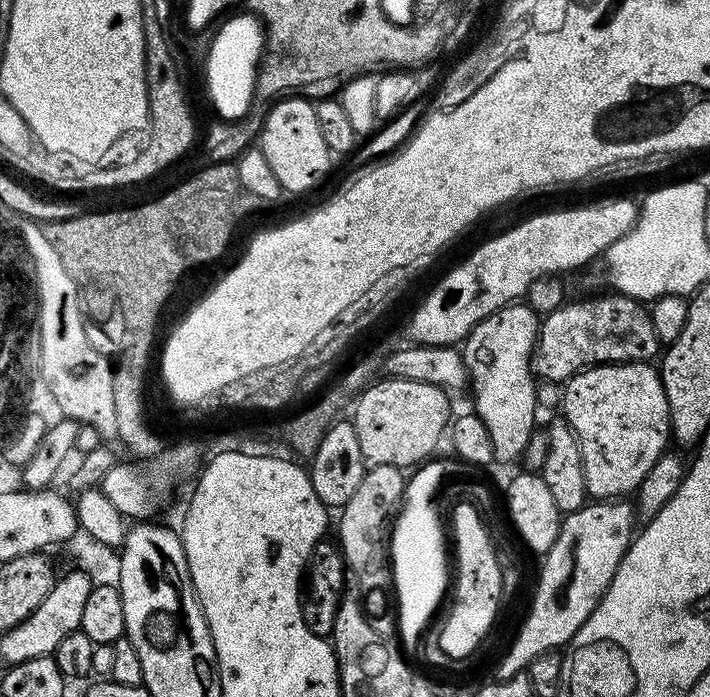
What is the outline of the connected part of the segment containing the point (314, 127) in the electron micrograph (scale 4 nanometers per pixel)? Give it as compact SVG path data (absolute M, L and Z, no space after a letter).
M281 99L276 102L281 104L271 105L273 108L264 120L258 140L258 147L266 154L266 162L270 162L285 193L310 191L327 174L328 163L334 160L326 146L326 138L322 138L322 129L318 127L315 103L310 99L295 99Z

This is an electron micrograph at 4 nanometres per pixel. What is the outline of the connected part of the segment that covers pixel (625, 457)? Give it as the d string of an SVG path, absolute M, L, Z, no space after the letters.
M648 362L598 364L571 376L563 388L562 416L580 443L589 497L611 500L635 493L670 444L668 403L659 371Z

